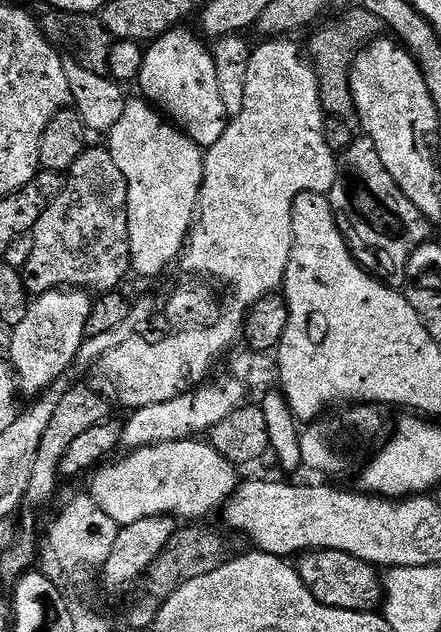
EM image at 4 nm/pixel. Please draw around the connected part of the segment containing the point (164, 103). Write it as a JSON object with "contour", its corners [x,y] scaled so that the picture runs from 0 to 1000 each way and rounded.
{"contour":[[[408,43],[385,46],[372,59],[354,59],[340,66],[324,85],[311,139],[340,165],[467,239],[501,220],[501,214],[510,214],[517,182],[510,163],[501,163],[492,106],[483,106],[478,78],[460,73],[463,60],[442,52],[431,52],[424,43]]]}

